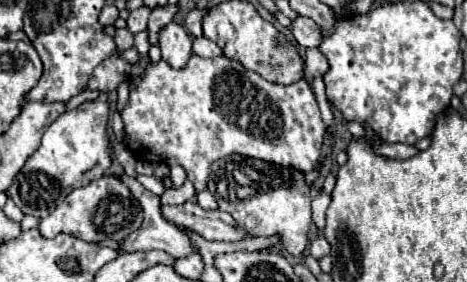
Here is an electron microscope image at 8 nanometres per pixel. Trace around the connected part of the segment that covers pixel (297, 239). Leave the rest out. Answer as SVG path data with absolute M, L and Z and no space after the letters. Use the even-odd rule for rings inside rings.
M238 154L226 156L222 158L222 162L218 162L218 172L214 168L214 172L210 174L208 180L208 190L212 192L212 196L218 202L218 208L232 214L232 218L248 230L250 236L272 236L272 234L280 234L282 236L282 244L284 248L298 256L302 254L302 250L308 244L308 228L312 222L312 210L310 210L310 188L304 184L304 176L296 170L286 170L274 164L266 164L262 160L254 160L254 158L244 158ZM218 184L226 186L228 194L236 196L236 190L240 186L244 188L252 188L254 196L248 196L246 200L226 200L222 194L218 194L216 186Z

